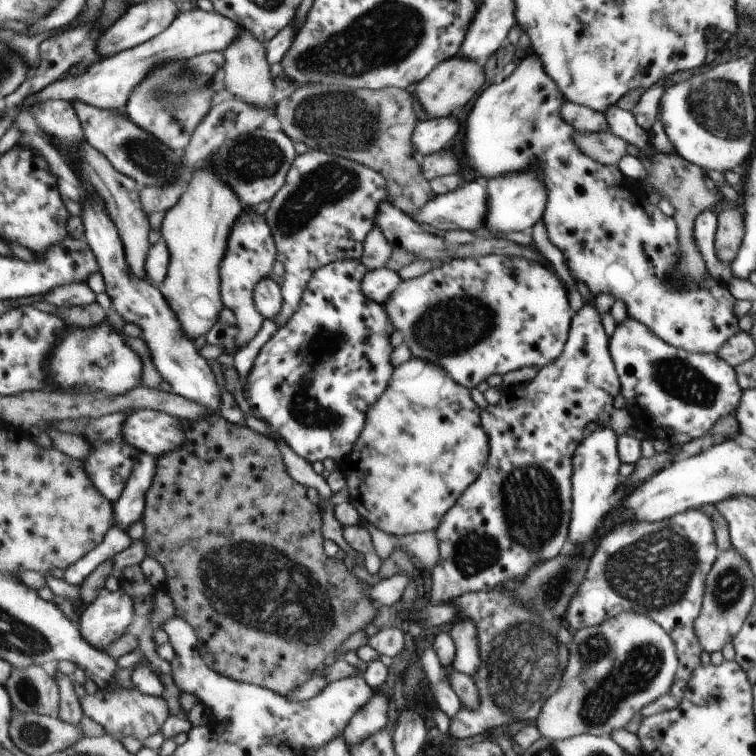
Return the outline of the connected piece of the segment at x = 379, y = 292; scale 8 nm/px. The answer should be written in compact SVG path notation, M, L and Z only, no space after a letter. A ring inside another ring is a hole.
M383 267L365 274L364 281L361 282L361 290L368 298L384 305L401 282L398 272Z

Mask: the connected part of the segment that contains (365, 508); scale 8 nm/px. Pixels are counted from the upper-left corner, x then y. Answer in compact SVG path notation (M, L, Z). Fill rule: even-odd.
M412 357L394 370L390 386L381 395L378 402L370 408L368 414L366 414L366 422L370 426L365 426L362 438L358 438L358 446L353 447L351 454L346 460L346 466L353 465L359 472L359 477L362 480L360 486L358 486L358 492L360 494L349 500L353 508L364 521L371 523L384 533L387 533L392 540L438 529L446 512L454 506L454 502L460 498L462 492L476 480L476 476L480 474L482 466L484 466L488 459L488 438L486 438L486 434L484 434L484 430L480 426L480 410L476 408L476 402L472 398L470 389L461 386L444 368L437 366L437 364L427 362L425 359Z

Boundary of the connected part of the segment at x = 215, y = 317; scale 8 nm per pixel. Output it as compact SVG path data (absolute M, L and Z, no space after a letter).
M196 172L196 178L192 182L192 186L188 188L188 192L184 194L184 198L180 200L180 204L165 216L164 236L168 240L168 246L174 254L174 262L172 262L172 272L170 278L166 280L166 284L162 286L162 292L166 294L166 298L170 298L170 302L174 302L174 310L178 310L178 316L184 322L185 334L190 334L190 338L200 338L200 336L208 336L210 332L218 325L222 312L228 307L223 298L223 275L222 262L225 263L228 246L230 246L230 238L234 224L242 218L244 214L244 204L242 200L236 196L236 192L226 186L216 172Z

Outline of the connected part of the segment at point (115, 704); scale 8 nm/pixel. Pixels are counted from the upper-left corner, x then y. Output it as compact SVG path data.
M128 683L124 686L124 689L118 691L106 691L100 692L100 694L94 694L94 696L86 696L82 700L84 704L84 710L90 718L94 718L97 722L100 722L103 726L106 726L106 730L110 734L114 734L117 740L124 740L128 736L136 737L142 743L146 743L151 737L159 734L166 724L166 720L173 714L170 704L165 696L153 696L142 693L142 690L138 689L132 683Z

